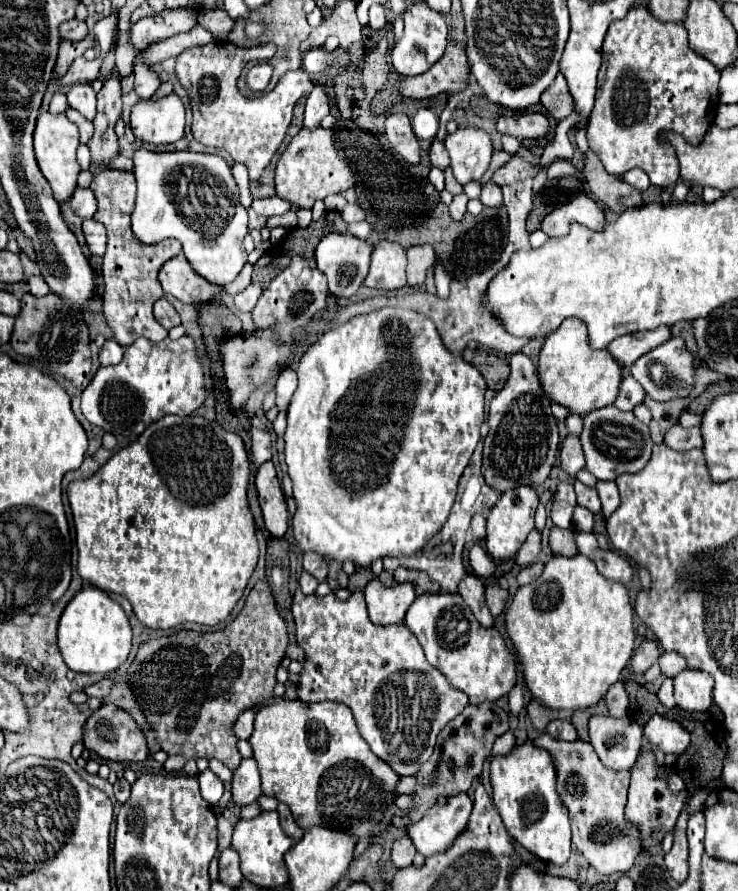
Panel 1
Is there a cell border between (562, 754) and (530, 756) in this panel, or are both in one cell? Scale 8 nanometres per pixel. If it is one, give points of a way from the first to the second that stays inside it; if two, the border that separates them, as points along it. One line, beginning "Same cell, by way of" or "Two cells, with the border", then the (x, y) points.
Two cells, with the border (532, 741), (535, 747), (547, 751), (552, 757), (556, 771), (556, 790), (561, 803), (568, 810), (572, 833)

